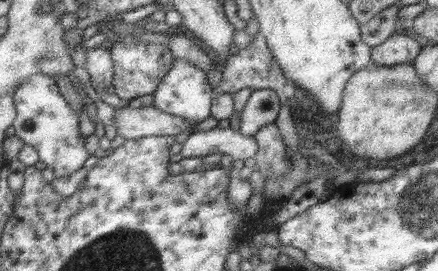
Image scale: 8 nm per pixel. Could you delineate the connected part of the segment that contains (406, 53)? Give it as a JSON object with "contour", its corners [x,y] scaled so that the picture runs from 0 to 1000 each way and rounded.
{"contour":[[[902,122],[874,162],[852,177],[847,221],[872,244],[904,244],[904,236],[943,236],[959,199],[961,170],[925,122]]]}

